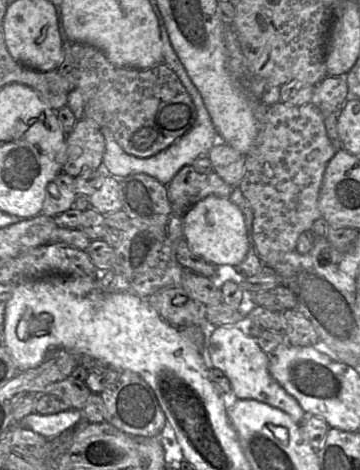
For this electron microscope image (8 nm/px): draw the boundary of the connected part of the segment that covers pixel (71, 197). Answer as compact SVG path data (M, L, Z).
M60 172L46 187L40 214L54 217L69 210L77 197L75 177Z

